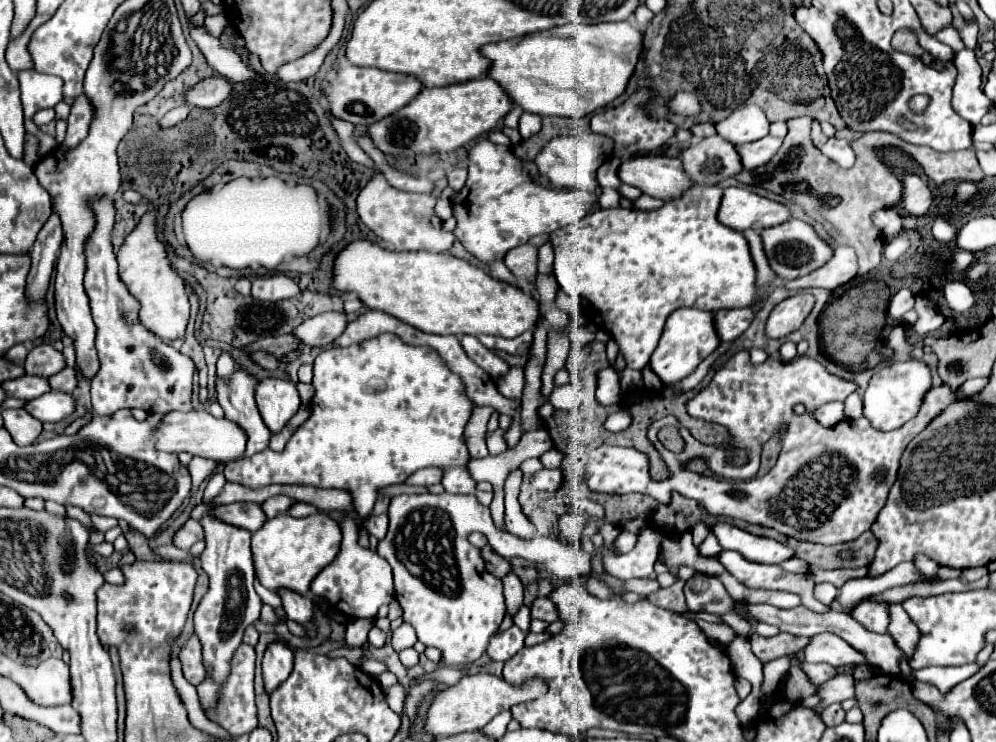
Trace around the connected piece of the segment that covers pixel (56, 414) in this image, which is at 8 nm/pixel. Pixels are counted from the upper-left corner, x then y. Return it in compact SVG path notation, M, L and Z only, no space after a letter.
M49 392L49 396L39 396L37 400L29 400L25 410L31 416L37 416L41 422L59 422L75 412L75 398L65 392Z

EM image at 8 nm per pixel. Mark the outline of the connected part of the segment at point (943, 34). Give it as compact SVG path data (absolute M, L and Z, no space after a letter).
M949 26L949 28L941 30L941 32L936 34L934 37L939 38L939 41L945 42L945 44L949 44L955 52L959 52L959 50L963 50L963 48L965 48L965 44L963 44L963 40L961 40L959 32L957 32L953 26Z

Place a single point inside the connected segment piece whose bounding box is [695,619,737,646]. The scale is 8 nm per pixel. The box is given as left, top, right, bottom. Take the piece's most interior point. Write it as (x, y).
(722, 633)

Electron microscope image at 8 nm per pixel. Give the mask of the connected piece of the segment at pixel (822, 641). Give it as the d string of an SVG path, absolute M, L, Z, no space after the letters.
M833 634L813 636L803 654L805 662L827 662L831 666L843 666L843 664L869 666L865 654L853 650L853 646L849 646L845 640Z

